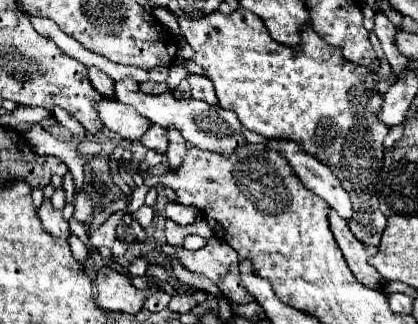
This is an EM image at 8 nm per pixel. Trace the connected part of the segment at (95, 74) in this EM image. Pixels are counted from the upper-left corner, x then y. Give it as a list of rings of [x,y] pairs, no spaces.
[[[89,68],[89,78],[95,84],[97,92],[103,92],[103,96],[113,96],[113,80],[105,72],[101,72],[99,68]]]

